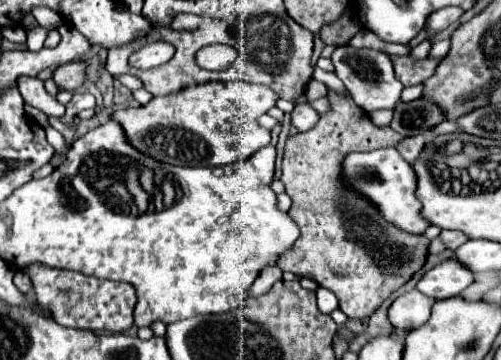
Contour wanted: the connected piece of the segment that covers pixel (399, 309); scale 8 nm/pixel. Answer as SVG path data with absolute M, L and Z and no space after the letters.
M410 290L392 302L392 306L388 308L388 320L400 330L418 328L430 318L432 304L432 298L420 294L418 290Z

